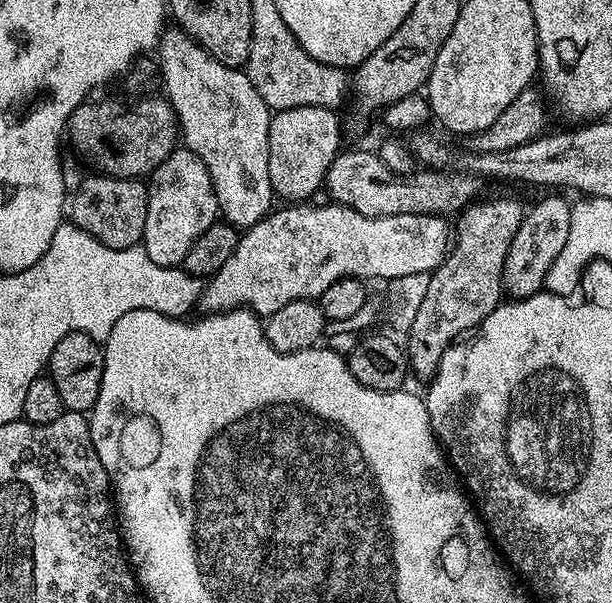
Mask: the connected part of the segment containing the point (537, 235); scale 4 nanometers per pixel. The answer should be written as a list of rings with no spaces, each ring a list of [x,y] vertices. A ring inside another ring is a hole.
[[[542,197],[534,206],[527,208],[522,214],[522,222],[516,231],[516,236],[512,239],[512,247],[508,247],[508,259],[504,259],[504,273],[502,275],[502,287],[505,296],[510,299],[519,297],[531,297],[543,292],[548,267],[556,260],[556,255],[560,255],[560,250],[564,248],[564,242],[568,240],[568,231],[572,227],[571,202],[565,201],[562,197]]]

